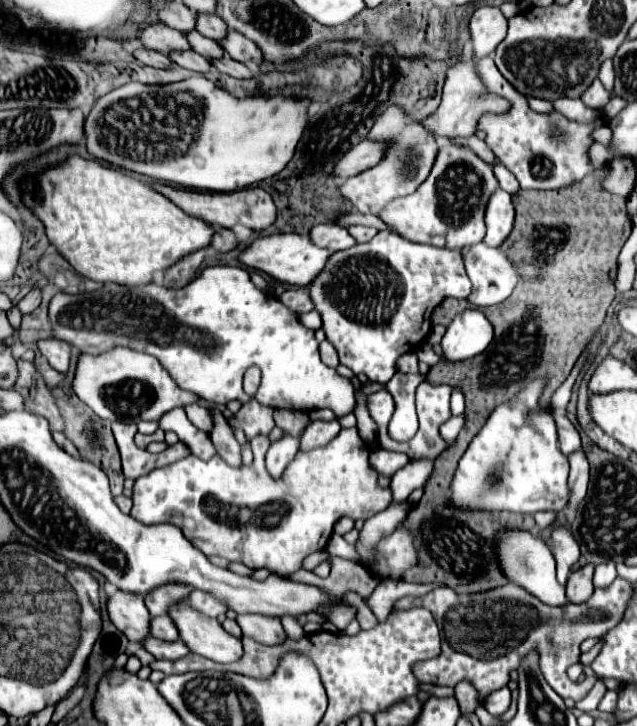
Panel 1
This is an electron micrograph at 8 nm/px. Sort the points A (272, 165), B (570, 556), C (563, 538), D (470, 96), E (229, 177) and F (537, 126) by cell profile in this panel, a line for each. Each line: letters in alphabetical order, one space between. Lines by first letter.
A E
B C
D
F

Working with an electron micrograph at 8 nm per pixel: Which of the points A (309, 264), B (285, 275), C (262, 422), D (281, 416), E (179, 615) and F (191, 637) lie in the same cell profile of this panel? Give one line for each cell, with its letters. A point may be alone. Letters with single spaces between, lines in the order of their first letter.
A B
C
D
E F

